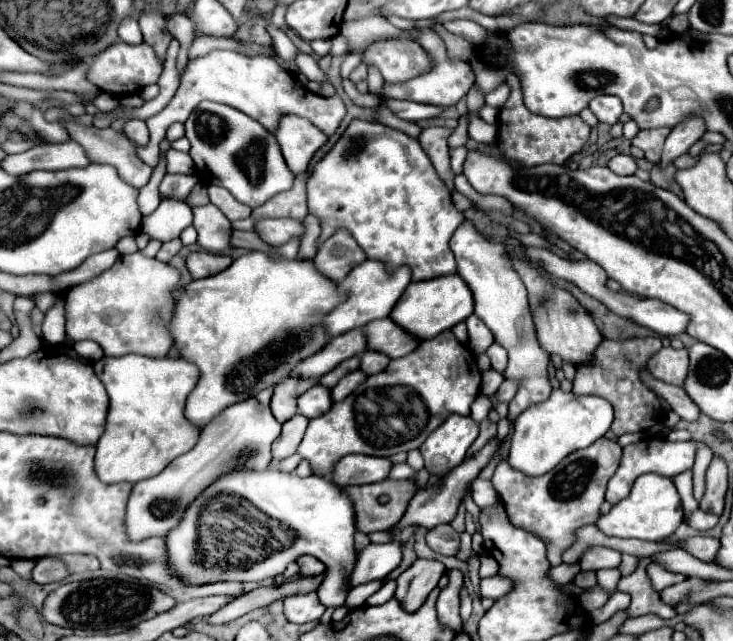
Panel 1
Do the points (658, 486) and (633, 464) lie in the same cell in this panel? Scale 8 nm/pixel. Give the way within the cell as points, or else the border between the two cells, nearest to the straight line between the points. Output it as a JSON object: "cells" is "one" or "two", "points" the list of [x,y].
{"cells":"two","points":[[612,506],[628,497],[635,479],[645,473],[658,473],[665,477],[674,478]]}

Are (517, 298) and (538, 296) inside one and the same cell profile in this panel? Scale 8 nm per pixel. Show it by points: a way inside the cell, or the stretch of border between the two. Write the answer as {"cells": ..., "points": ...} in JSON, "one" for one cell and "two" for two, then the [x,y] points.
{"cells":"two","points":[[508,251],[508,260],[511,260],[512,268],[519,274],[520,280],[527,288],[528,302],[532,309],[537,339],[545,351]]}

